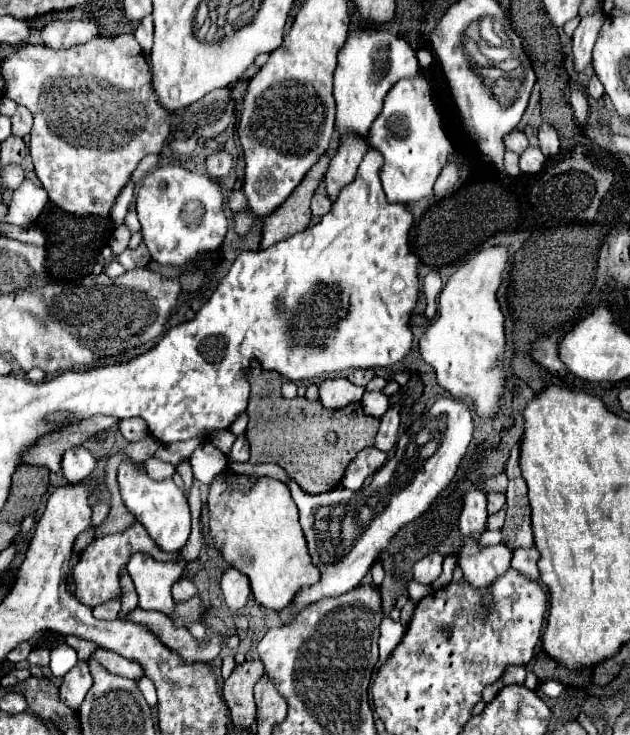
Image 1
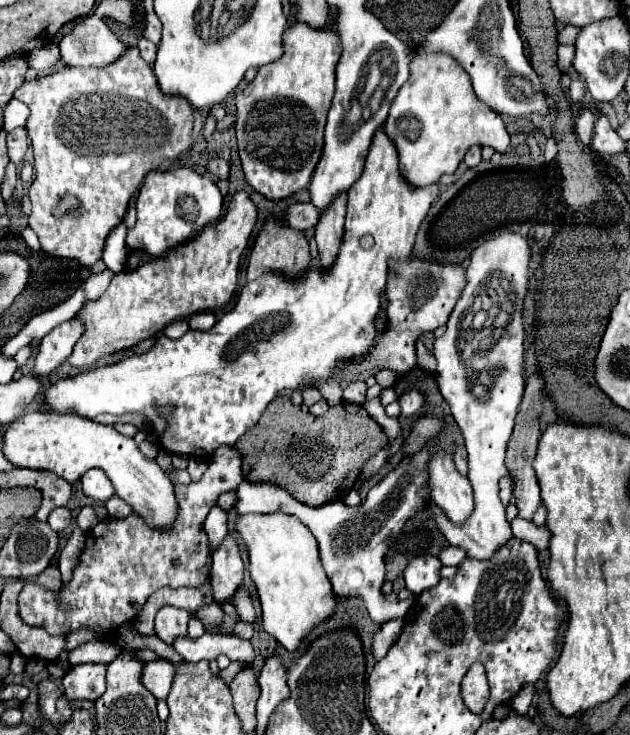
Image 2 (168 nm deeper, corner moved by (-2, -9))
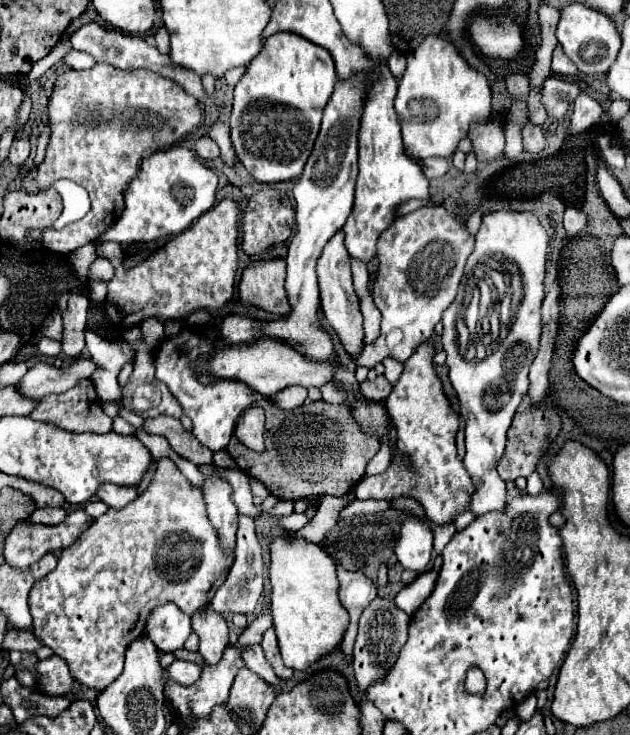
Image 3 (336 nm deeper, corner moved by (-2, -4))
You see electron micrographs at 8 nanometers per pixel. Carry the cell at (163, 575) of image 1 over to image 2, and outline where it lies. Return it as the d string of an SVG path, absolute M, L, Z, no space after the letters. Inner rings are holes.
M164 606L162 610L158 610L156 620L154 620L156 636L162 642L166 642L168 646L172 646L172 642L176 638L186 636L188 620L190 620L190 612L188 610L178 610L174 606Z

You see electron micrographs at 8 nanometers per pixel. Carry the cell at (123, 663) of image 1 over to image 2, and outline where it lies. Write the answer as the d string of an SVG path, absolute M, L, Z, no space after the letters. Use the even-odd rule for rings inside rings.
M164 660L158 662L146 662L144 664L144 674L142 674L142 684L158 698L166 700L170 694L170 686L174 682L176 668Z

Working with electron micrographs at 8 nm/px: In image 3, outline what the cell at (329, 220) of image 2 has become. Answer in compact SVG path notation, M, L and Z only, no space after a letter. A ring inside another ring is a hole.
M336 231L334 237L326 243L320 259L318 259L318 285L320 285L320 301L322 311L332 325L332 329L338 333L342 341L342 349L346 353L358 353L364 345L364 331L362 331L362 313L358 307L358 295L352 287L352 273L350 273L350 255L344 247L344 231Z

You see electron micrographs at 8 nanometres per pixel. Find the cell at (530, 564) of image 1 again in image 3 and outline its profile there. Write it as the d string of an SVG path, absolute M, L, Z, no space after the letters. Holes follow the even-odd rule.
M534 471L528 478L527 478L527 486L526 486L526 493L530 496L538 495L544 486L540 479L539 474Z

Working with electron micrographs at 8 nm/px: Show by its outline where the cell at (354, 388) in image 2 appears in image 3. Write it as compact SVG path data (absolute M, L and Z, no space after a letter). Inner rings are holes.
M380 375L376 381L364 381L364 383L360 383L360 389L362 389L362 393L364 393L366 399L382 401L392 391L392 385L388 383L388 379L384 375Z

